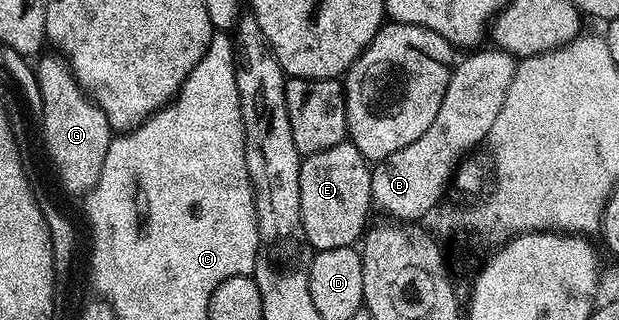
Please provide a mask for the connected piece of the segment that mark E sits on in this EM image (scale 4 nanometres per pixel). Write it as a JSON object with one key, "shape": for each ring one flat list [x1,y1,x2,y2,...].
{"shape":[[343,142,336,146,328,146,328,150,320,150,316,154,305,157,300,166,300,218,304,222,304,234,308,238,314,252,336,250,337,248,353,248,363,239,367,231,366,219,372,213,372,168,356,150,356,146]]}

